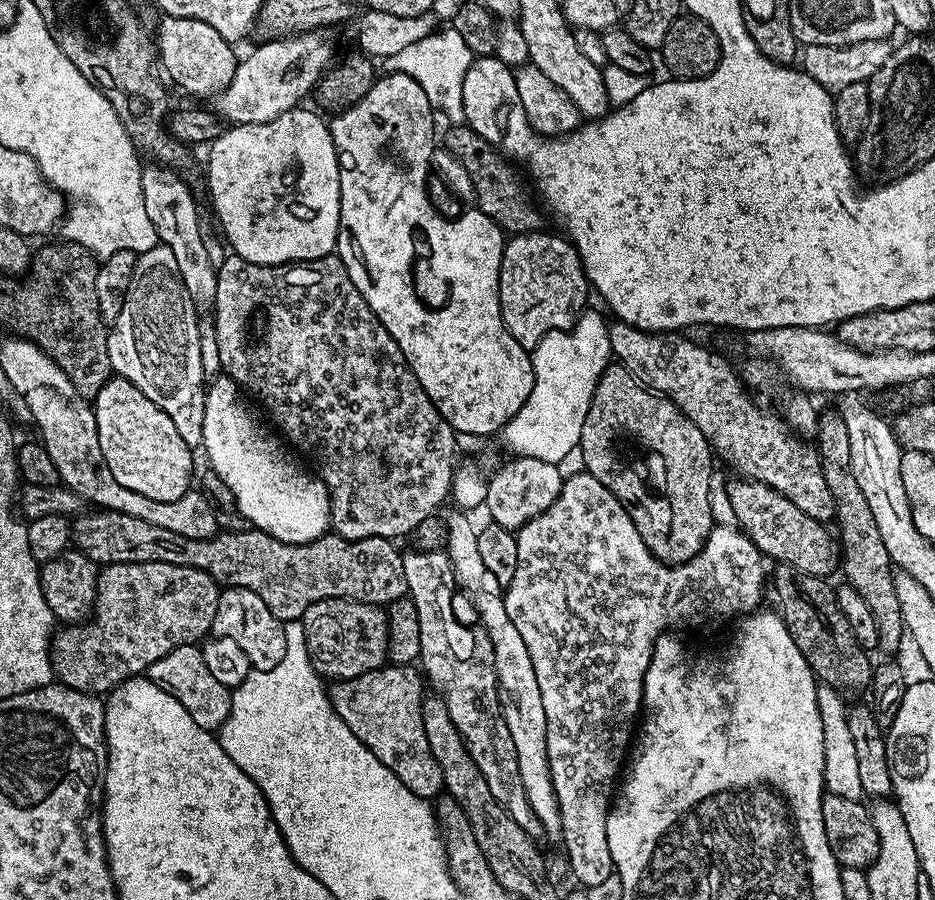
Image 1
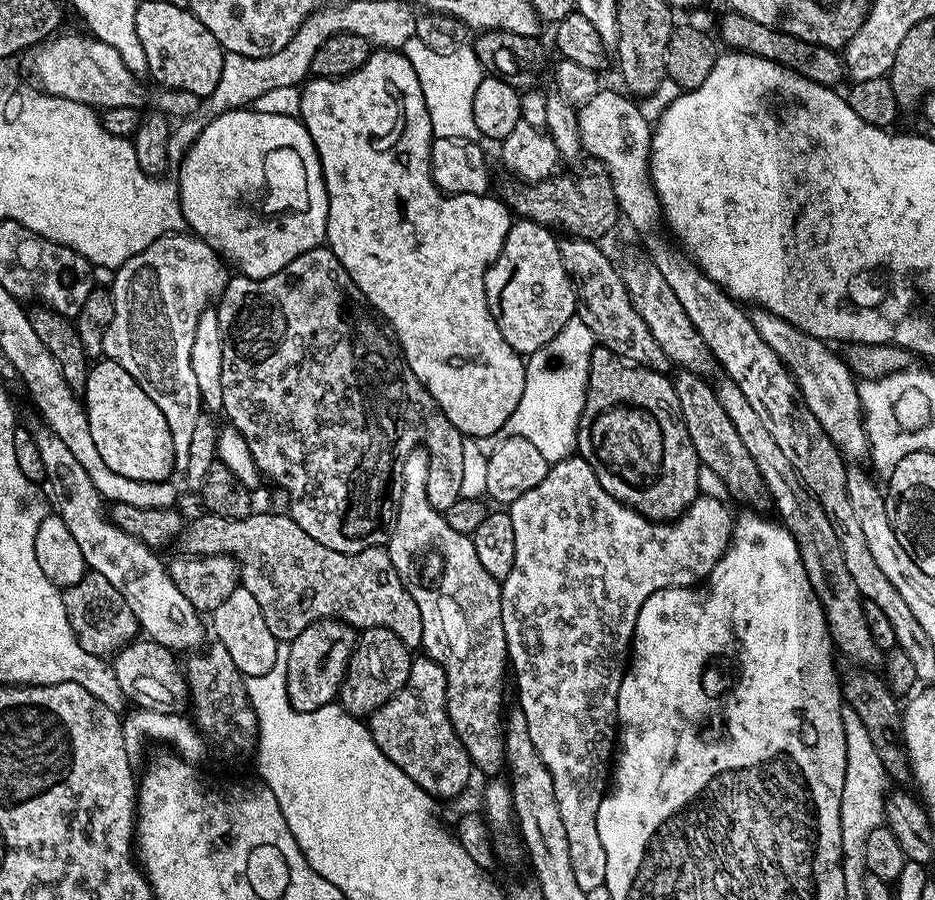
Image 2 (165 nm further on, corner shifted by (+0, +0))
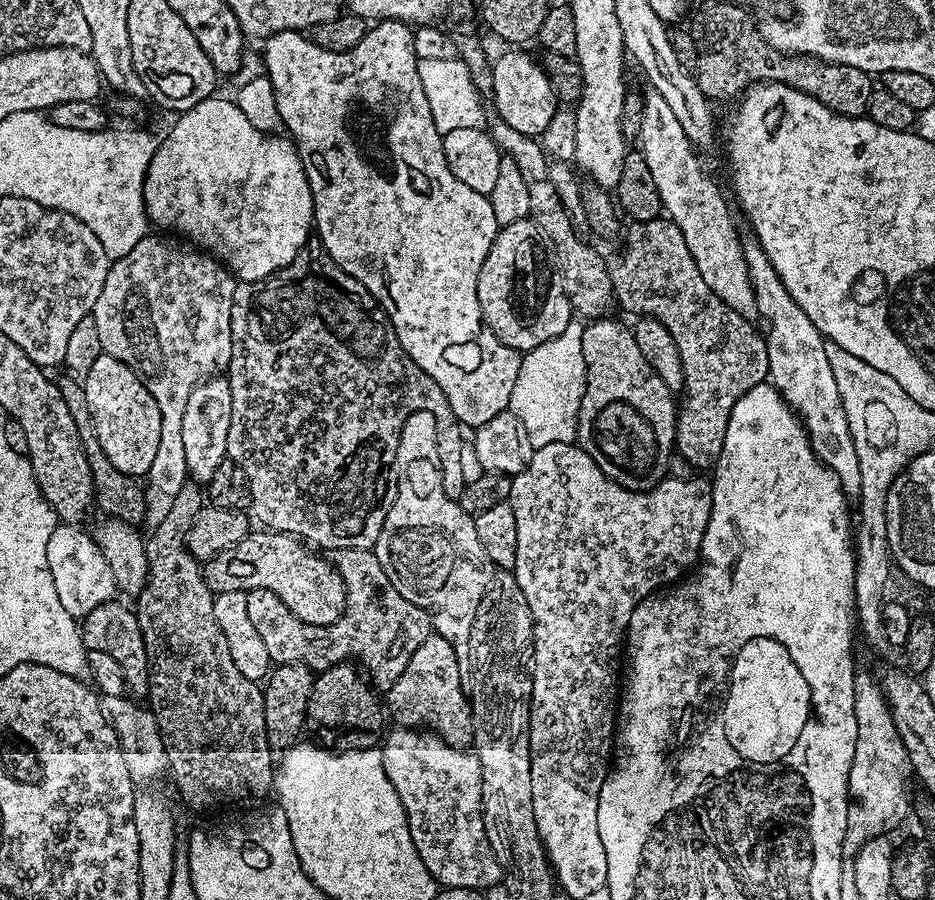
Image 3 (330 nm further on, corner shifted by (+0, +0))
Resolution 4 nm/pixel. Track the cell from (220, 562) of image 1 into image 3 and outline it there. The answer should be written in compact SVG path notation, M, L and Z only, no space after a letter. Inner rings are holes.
M333 548L330 559L333 568L338 570L338 574L342 574L342 582L348 591L344 613L338 622L330 626L310 626L294 618L286 602L282 602L282 598L270 590L254 590L246 598L250 622L257 628L258 635L266 645L269 661L273 665L305 664L310 669L323 670L355 658L365 669L368 667L372 671L370 683L373 688L377 690L392 688L394 682L402 678L402 670L406 670L406 666L414 658L414 650L418 650L418 646L422 646L422 642L426 642L426 638L433 635L432 619L428 617L426 610L414 606L414 602L406 602L406 598L402 598L402 594L394 590L390 578L386 578L386 570L382 570L382 562L378 562L372 548Z

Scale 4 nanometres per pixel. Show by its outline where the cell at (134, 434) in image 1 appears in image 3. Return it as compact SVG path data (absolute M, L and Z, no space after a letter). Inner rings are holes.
M105 355L94 362L90 374L86 374L82 383L86 390L86 402L90 402L94 430L98 434L98 442L102 442L102 450L106 450L106 458L110 458L122 474L147 477L162 438L162 414L146 386L130 366L118 358Z

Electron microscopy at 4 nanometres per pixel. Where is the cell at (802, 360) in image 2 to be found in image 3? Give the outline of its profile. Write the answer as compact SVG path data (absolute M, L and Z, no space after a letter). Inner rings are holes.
M648 90L643 93L644 114L642 116L642 130L638 139L639 151L646 158L646 166L650 166L650 174L654 174L654 186L658 186L661 209L666 213L667 219L673 220L682 230L682 238L686 238L686 247L690 249L690 258L694 258L694 266L698 266L698 274L706 281L706 286L730 306L730 310L738 310L747 320L755 321L758 313L756 299L754 298L754 286L750 282L750 270L746 264L746 258L742 254L740 245L741 237L736 236L736 224L732 221L732 212L728 209L728 200L724 192L708 177L704 164L699 160L697 149L692 147L690 138L682 130L669 103L662 98L661 94Z

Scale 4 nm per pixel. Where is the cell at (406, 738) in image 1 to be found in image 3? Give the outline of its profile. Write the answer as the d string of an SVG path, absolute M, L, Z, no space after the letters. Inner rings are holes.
M435 634L428 636L426 642L422 642L422 646L414 650L414 658L406 666L406 670L402 670L402 678L398 678L398 682L394 682L394 686L387 689L386 708L391 719L393 716L396 719L395 723L401 728L431 730L450 746L465 750L471 749L474 738L472 701L466 691L465 681L464 684L460 681L460 668L462 668L462 661L456 657L454 646L450 646L450 642L446 642L446 638L441 636Z

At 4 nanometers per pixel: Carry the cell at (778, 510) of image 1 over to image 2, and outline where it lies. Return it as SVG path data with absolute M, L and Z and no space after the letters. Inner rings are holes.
M677 371L671 377L674 394L678 394L678 406L682 410L682 418L686 426L686 434L690 434L690 442L698 454L701 465L710 467L726 484L726 490L732 500L745 500L745 505L756 506L766 496L764 479L758 474L758 466L754 466L754 458L746 451L742 438L734 430L734 422L730 422L726 410L718 402L718 394L714 394L711 383L705 377L693 372Z

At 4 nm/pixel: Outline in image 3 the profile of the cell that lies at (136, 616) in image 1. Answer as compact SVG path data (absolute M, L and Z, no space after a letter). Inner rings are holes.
M256 531L246 538L242 538L242 542L238 542L238 546L230 546L230 550L224 550L222 554L203 561L204 581L208 589L213 594L217 592L251 594L254 590L270 590L274 594L278 594L282 598L282 602L286 602L286 606L292 611L294 618L298 618L310 626L330 626L334 622L338 622L344 613L348 591L342 582L342 574L338 574L338 570L333 568L331 559L324 557L323 560L322 557L315 556L315 554L320 554L313 551L305 541L295 536L289 536L287 532Z

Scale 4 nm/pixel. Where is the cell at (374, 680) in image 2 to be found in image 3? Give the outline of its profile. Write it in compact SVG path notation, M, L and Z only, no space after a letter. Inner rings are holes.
M345 662L334 668L323 669L312 681L306 728L317 736L313 737L323 747L337 752L361 752L377 747L386 735L385 705L381 697L380 700L376 697L379 696L377 689L365 677L363 680L359 671L361 669L355 663Z

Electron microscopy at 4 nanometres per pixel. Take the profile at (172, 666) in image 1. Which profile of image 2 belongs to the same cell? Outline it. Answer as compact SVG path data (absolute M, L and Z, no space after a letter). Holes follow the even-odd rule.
M137 638L124 645L115 653L111 667L118 678L118 686L124 692L125 701L133 700L131 703L137 708L183 713L190 700L188 678L181 661L179 664L176 660L179 660L177 653L172 649L147 638Z

